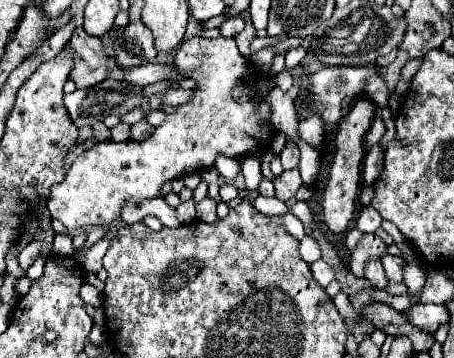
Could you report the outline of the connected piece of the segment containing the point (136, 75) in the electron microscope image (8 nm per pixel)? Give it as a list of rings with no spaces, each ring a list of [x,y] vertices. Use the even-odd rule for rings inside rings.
[[[143,64],[131,70],[125,70],[125,84],[131,86],[149,86],[161,80],[175,80],[179,78],[179,74],[175,72],[173,66],[161,66],[161,64]]]

